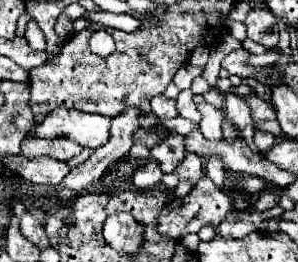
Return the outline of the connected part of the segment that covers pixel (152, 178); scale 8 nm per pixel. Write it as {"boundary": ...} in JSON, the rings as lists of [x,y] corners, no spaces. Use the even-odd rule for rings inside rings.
{"boundary":[[[149,161],[147,165],[141,165],[141,167],[133,173],[131,183],[133,183],[133,187],[137,187],[137,189],[151,189],[153,185],[159,185],[159,183],[161,183],[161,177],[163,177],[163,173],[161,173],[159,165],[155,165],[153,161]]]}

